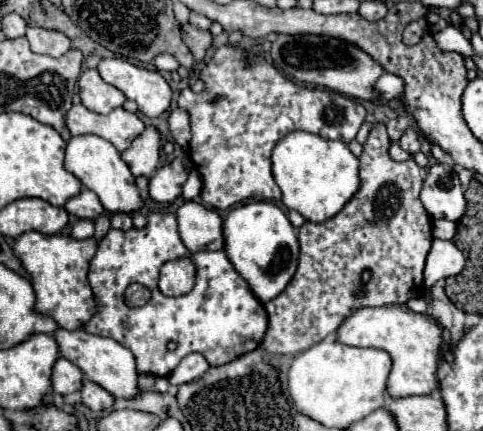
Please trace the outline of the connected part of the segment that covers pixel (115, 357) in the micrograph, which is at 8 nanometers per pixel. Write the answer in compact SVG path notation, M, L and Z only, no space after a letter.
M57 329L55 339L59 343L61 355L65 359L71 359L85 375L89 381L103 385L103 389L107 389L113 397L121 397L121 399L133 399L139 395L139 387L137 387L137 369L135 369L135 355L131 353L131 349L119 345L113 339L105 339L105 337L95 337L83 329L77 331L67 331L67 329Z

